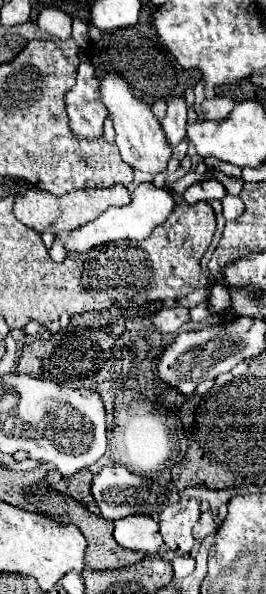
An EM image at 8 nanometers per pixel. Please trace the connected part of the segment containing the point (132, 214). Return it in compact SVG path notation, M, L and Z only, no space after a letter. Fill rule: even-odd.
M145 182L133 192L133 200L127 206L109 208L97 220L91 220L83 228L67 232L67 236L63 238L63 246L67 250L67 256L89 252L91 248L103 246L103 244L113 242L113 240L123 240L123 238L127 238L127 240L145 240L151 234L153 228L157 228L159 224L163 224L167 220L167 216L173 212L175 202L177 200L175 200L175 196L171 194L169 188L159 190L151 182Z

